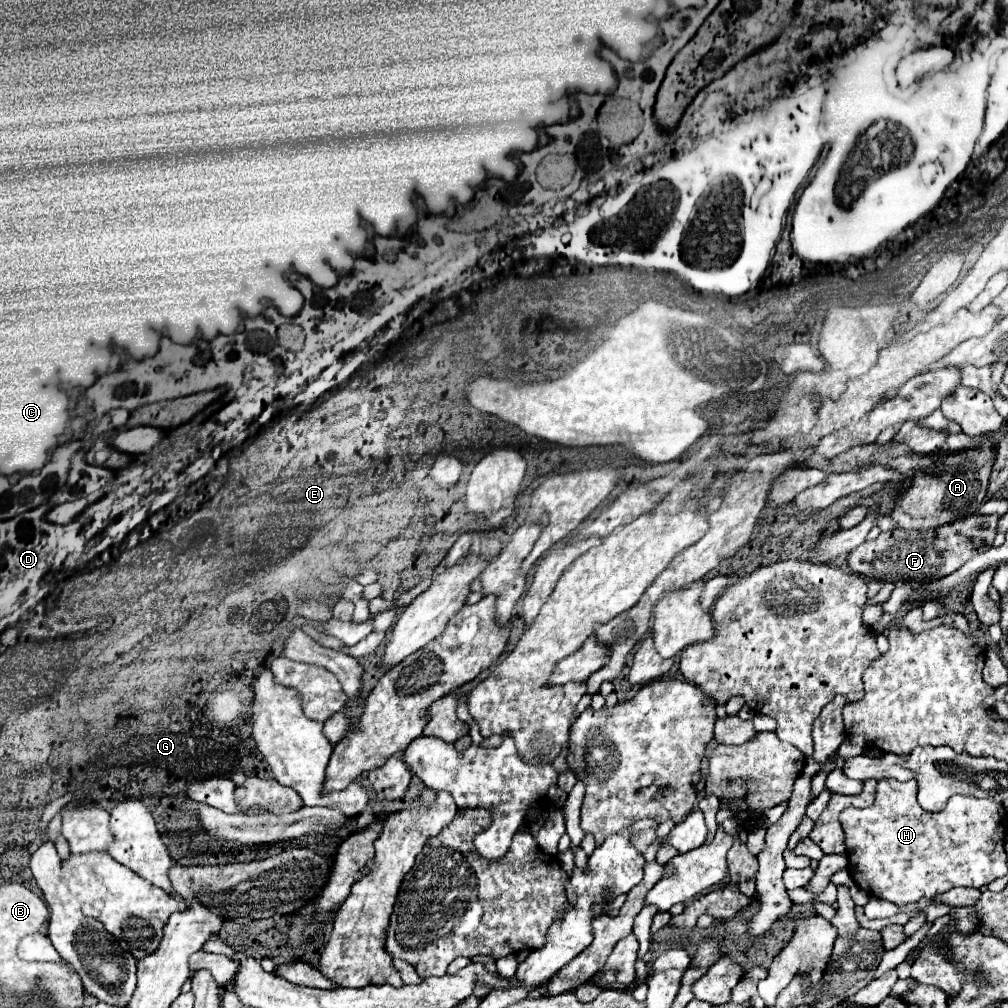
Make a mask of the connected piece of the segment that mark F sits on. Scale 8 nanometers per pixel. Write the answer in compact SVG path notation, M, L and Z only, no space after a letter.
M970 514L964 518L958 518L954 524L944 524L934 530L924 532L908 532L902 528L894 528L888 532L880 532L876 540L866 540L848 554L846 564L852 572L862 574L866 578L882 580L882 582L910 582L916 586L926 586L934 580L940 580L952 572L956 572L960 566L964 566L970 558L976 554L988 550L992 546L992 540L996 536L1000 516L990 514Z

